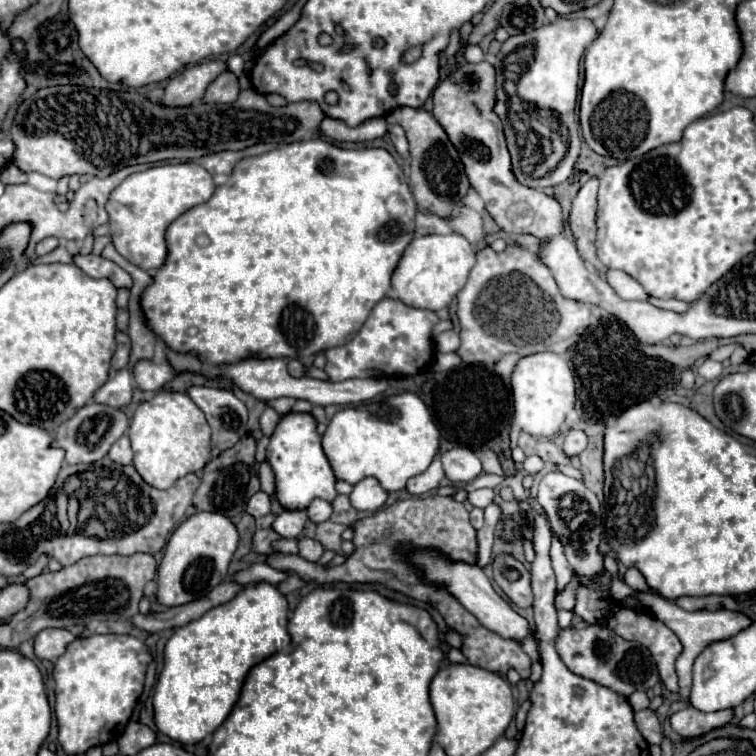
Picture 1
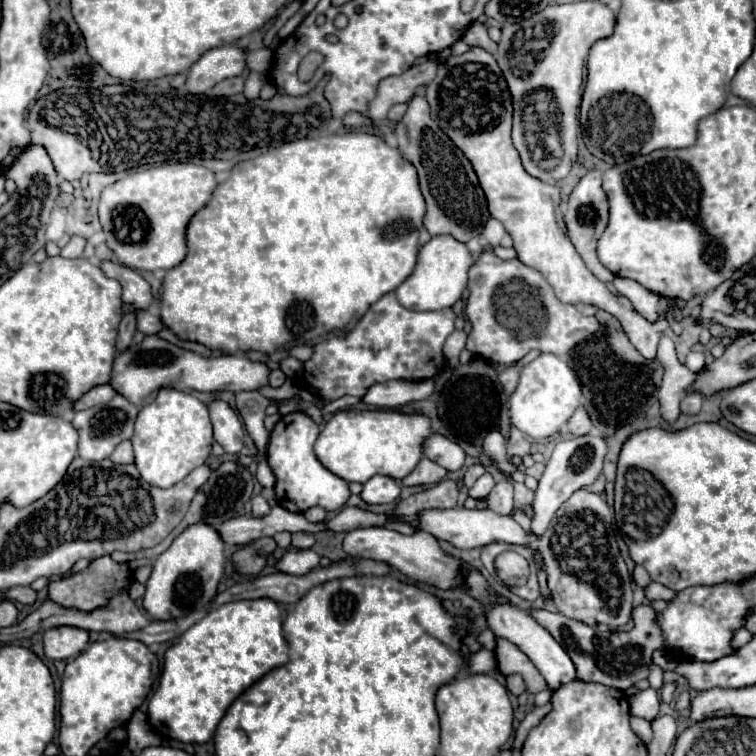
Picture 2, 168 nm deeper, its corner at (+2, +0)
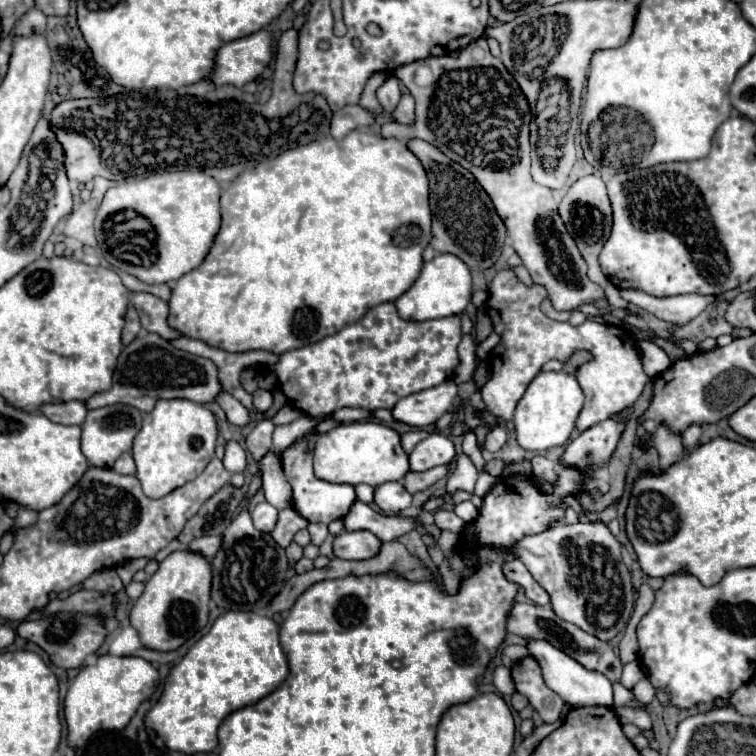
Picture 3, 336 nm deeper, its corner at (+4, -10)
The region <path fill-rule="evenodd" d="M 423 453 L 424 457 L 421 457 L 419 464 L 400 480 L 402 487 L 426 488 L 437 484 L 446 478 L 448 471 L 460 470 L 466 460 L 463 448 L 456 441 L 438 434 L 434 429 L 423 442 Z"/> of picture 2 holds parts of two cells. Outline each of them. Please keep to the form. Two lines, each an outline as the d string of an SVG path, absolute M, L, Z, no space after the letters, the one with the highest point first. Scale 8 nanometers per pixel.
M434 429L423 442L423 453L424 457L448 471L460 470L466 460L463 448L456 441L438 434Z
M421 457L419 464L405 476L403 480L400 480L402 487L410 486L424 486L425 488L437 484L446 478L448 470L443 469L442 466L429 460L427 457Z

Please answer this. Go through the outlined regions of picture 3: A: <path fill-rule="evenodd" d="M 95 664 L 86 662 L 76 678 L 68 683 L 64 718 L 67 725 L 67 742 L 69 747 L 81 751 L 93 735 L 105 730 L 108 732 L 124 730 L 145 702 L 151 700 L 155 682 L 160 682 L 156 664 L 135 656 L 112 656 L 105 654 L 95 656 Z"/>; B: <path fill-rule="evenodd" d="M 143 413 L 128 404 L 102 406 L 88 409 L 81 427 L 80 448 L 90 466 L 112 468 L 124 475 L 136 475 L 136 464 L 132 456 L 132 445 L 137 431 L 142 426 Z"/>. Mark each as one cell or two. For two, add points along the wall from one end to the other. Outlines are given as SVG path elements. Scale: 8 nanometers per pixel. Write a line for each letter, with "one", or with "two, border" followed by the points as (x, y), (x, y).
A: one
B: two, border (131, 451), (125, 451), (113, 463), (112, 468)

